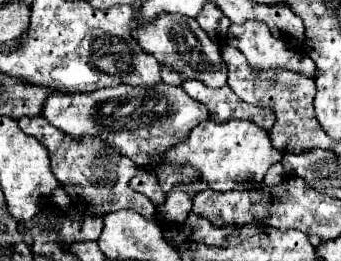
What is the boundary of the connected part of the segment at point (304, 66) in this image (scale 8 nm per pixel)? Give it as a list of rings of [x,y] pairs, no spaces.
[[[247,20],[243,24],[231,24],[229,32],[227,32],[227,44],[231,44],[233,48],[239,48],[239,52],[243,52],[247,56],[251,66],[257,66],[257,68],[263,68],[263,70],[281,66],[281,68],[287,68],[291,72],[315,76],[315,62],[303,50],[295,50],[295,48],[287,46],[285,42],[281,42],[279,38],[275,38],[265,22]]]

